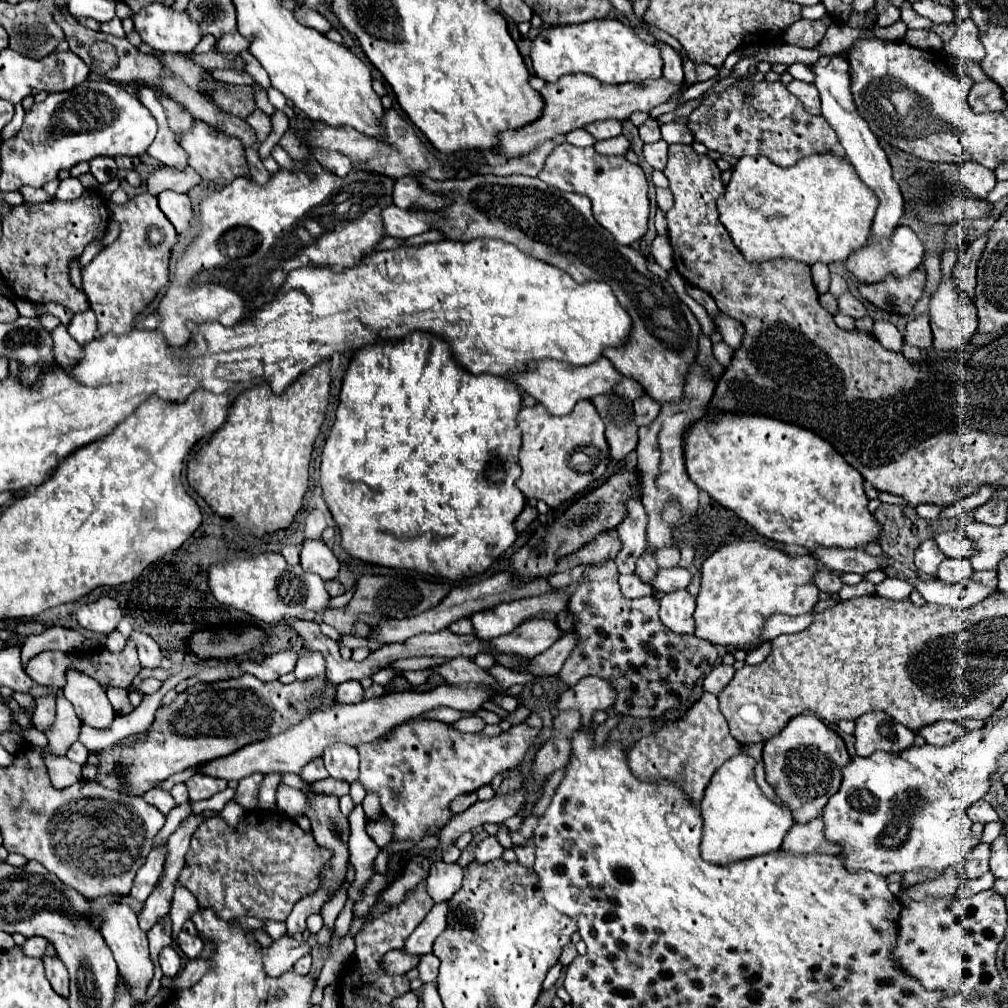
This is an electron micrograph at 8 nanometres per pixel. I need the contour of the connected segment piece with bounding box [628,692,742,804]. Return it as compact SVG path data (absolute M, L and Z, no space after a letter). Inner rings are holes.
M704 692L702 698L678 722L668 722L658 732L640 738L634 744L634 748L628 752L628 762L638 778L646 778L646 780L668 778L680 784L698 804L712 774L726 760L730 760L740 752L742 752L742 744L736 738L732 738L728 724L722 712L718 710L718 696Z

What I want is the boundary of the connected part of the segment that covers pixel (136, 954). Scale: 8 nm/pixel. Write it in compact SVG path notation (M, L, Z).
M122 902L104 906L100 910L100 932L106 940L106 944L110 946L112 954L114 954L114 960L118 962L118 972L128 982L132 996L138 1002L144 1002L146 1000L146 988L148 988L148 984L154 976L154 964L150 962L148 940L146 940L146 934L138 926L136 912L128 904L122 904Z

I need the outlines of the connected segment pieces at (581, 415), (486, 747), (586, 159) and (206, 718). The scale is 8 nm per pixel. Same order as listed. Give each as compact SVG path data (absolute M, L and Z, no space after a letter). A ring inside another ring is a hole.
M580 400L566 416L554 416L542 404L532 408L524 406L518 416L518 426L522 430L522 476L516 486L526 498L544 500L548 506L560 506L582 492L590 482L596 482L610 464L606 428L590 400Z
M418 718L356 748L360 754L358 782L366 792L378 794L382 814L394 822L394 842L418 844L428 830L444 828L454 818L450 810L454 798L476 792L496 774L516 768L536 734L536 728L518 724L492 738L482 732L460 732L440 720Z
M564 142L546 158L538 178L560 190L588 196L594 218L616 238L618 244L630 246L646 234L650 212L648 182L642 168L630 164L624 156L602 156L594 148L576 148Z
M250 674L236 680L196 684L194 688L180 692L172 704L156 710L156 718L148 732L142 734L142 740L102 750L98 754L98 774L94 782L128 796L142 796L172 774L184 772L192 766L202 766L214 758L228 756L246 744L280 734L312 710L334 704L334 688L326 690L326 698L314 698L314 694L324 686L326 678L282 684L278 680L262 682ZM192 692L206 692L206 696L192 704Z

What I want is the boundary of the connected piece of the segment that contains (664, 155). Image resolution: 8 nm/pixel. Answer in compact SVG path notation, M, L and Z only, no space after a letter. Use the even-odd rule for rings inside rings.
M662 140L654 144L644 144L644 158L654 170L664 170L668 160L668 144Z

